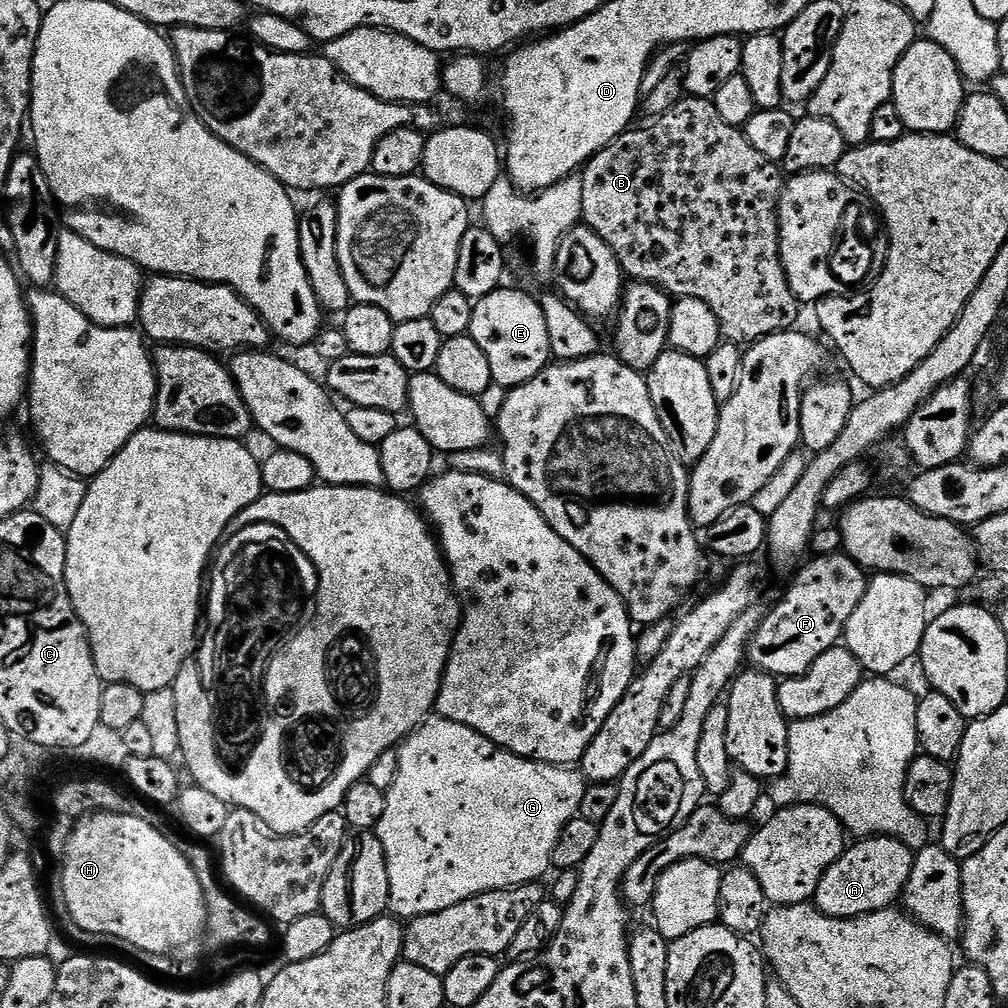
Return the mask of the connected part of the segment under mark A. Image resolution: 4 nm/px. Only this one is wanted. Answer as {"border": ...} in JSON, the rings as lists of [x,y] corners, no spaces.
{"border":[[[868,834],[857,840],[860,841],[853,848],[852,845],[845,847],[838,862],[834,862],[834,866],[822,874],[822,882],[818,882],[814,905],[830,918],[853,920],[856,916],[893,907],[910,882],[916,858],[909,845],[894,834]]]}

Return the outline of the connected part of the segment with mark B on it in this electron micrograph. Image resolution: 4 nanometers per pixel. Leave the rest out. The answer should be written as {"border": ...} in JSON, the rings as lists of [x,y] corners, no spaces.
{"border":[[[688,96],[680,99],[667,113],[655,117],[651,121],[649,128],[636,128],[622,133],[614,142],[610,142],[604,147],[597,156],[593,156],[587,164],[584,165],[582,171],[579,173],[582,178],[582,220],[587,227],[594,230],[594,234],[598,234],[598,238],[602,238],[602,242],[606,242],[606,246],[610,246],[610,250],[614,254],[614,258],[619,262],[625,277],[631,278],[636,282],[643,282],[646,284],[654,284],[657,288],[661,288],[663,292],[667,292],[669,297],[679,298],[681,296],[689,296],[690,298],[698,298],[698,302],[706,302],[706,306],[710,306],[710,310],[714,310],[714,318],[718,318],[720,323],[721,337],[727,343],[738,344],[741,346],[751,346],[757,340],[764,336],[769,336],[775,332],[787,332],[793,327],[792,324],[796,320],[796,315],[802,311],[801,305],[798,303],[796,295],[790,290],[790,282],[786,278],[786,270],[780,261],[780,231],[778,230],[778,202],[780,201],[780,192],[784,189],[785,177],[782,175],[782,168],[779,163],[770,158],[766,158],[766,154],[758,154],[758,150],[754,150],[754,146],[750,146],[750,142],[744,137],[741,129],[730,126],[726,122],[722,122],[722,118],[718,118],[718,110],[715,103],[711,99],[702,96]]]}

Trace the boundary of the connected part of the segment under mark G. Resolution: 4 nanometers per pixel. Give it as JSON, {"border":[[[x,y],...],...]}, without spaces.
{"border":[[[432,714],[424,723],[411,732],[399,745],[398,778],[394,786],[386,794],[386,810],[382,813],[382,822],[375,828],[377,838],[382,842],[382,850],[386,854],[386,866],[390,878],[390,898],[388,906],[393,917],[407,922],[422,914],[438,914],[438,910],[447,910],[450,906],[458,906],[458,902],[466,902],[466,898],[474,898],[483,892],[497,892],[503,888],[517,888],[523,884],[534,884],[543,881],[544,875],[552,868],[554,842],[558,842],[558,834],[566,827],[566,822],[580,815],[582,794],[586,787],[583,772],[572,766],[559,764],[543,764],[537,760],[527,760],[518,754],[499,748],[490,738],[478,734],[478,730],[470,730],[470,726],[462,726],[462,722],[450,722],[442,715]]]}

